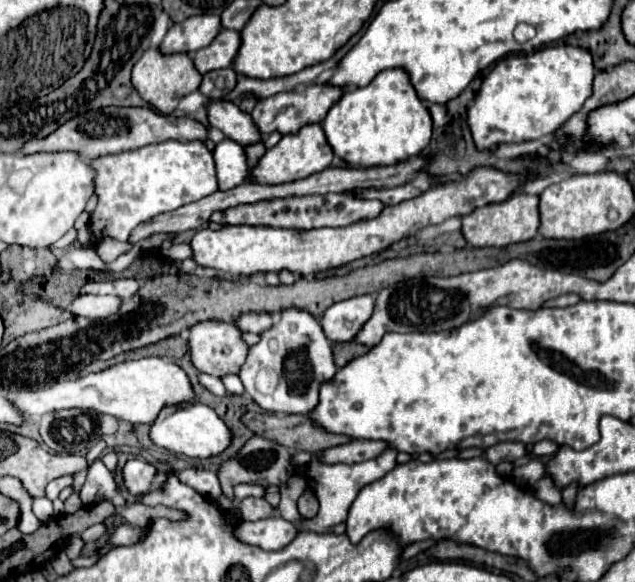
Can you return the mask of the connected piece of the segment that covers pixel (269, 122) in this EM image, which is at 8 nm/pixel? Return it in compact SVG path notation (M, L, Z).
M310 84L302 92L282 92L270 98L264 98L258 102L258 106L252 112L252 120L258 126L260 134L268 136L272 132L280 134L294 134L298 132L304 124L312 122L322 122L328 114L328 110L340 100L340 96L346 92L344 86L332 86L332 84Z

